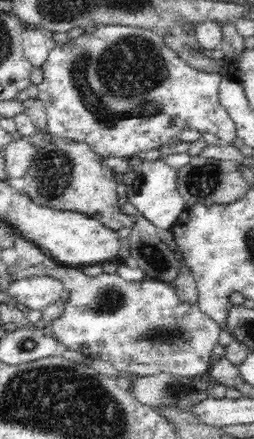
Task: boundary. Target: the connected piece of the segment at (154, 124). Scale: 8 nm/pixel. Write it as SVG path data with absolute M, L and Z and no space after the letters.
M126 24L98 25L92 32L75 32L68 42L56 44L41 66L43 81L37 96L47 112L52 137L68 138L92 146L104 157L131 157L168 145L182 130L198 130L220 138L220 144L238 142L235 122L219 101L222 75L202 72L187 65L164 40L164 33Z

